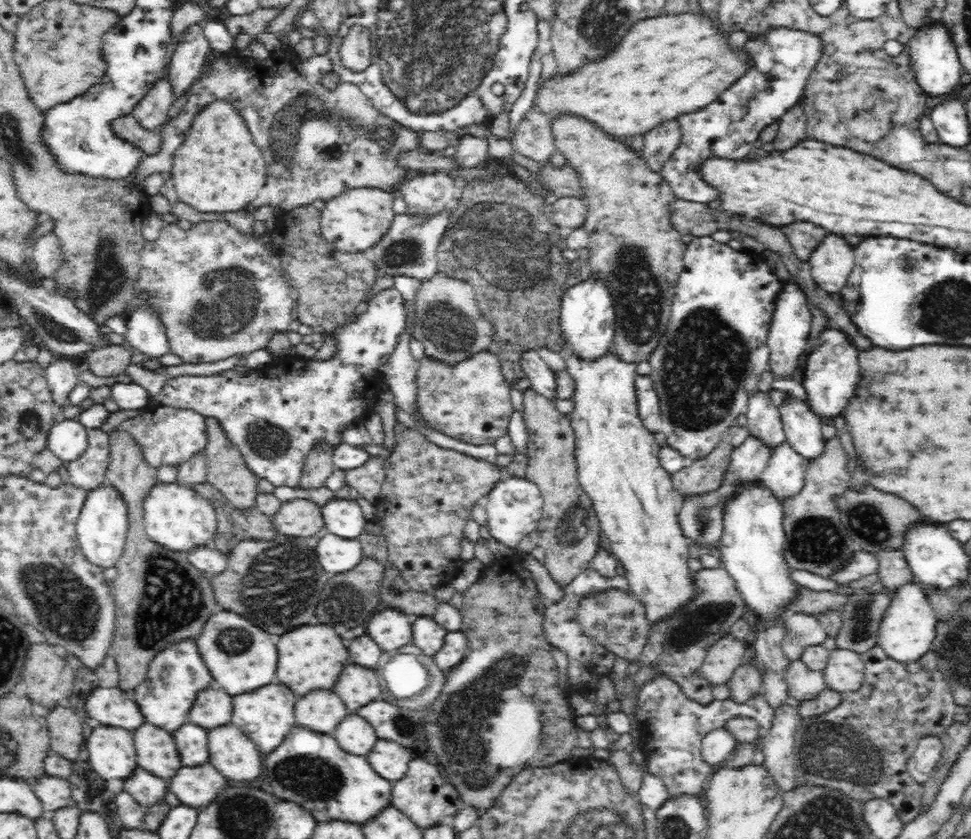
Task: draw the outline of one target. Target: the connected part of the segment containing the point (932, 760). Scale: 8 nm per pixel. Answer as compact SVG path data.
M937 735L920 739L914 754L906 760L907 773L918 784L926 784L942 758L942 742Z

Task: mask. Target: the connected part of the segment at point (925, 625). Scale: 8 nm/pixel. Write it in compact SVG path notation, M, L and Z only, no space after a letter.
M920 582L906 584L892 593L892 606L886 609L878 626L877 646L892 661L907 664L917 662L932 649L936 639L936 612L929 603L927 594Z

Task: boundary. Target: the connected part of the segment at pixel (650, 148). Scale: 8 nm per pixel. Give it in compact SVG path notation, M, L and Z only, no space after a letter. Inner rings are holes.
M664 122L644 136L644 148L638 154L650 170L661 171L662 164L668 161L678 142L680 133L677 122Z

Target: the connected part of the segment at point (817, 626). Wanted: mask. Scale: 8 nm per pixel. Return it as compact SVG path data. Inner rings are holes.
M788 613L785 630L783 650L794 662L801 659L806 648L821 645L827 638L827 631L820 620L804 613Z

